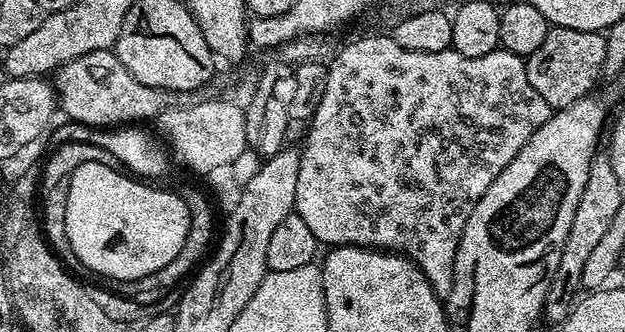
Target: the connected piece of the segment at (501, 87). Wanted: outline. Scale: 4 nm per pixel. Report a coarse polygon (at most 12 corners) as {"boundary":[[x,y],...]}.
{"boundary":[[360,37],[294,212],[447,299],[486,187],[553,108],[525,58]]}

